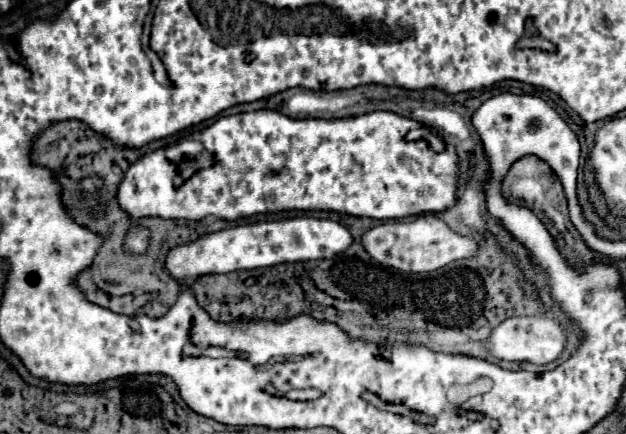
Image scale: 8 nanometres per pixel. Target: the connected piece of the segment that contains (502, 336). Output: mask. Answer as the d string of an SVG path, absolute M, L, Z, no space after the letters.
M522 316L522 318L508 318L500 326L492 330L492 336L488 338L486 346L488 350L504 360L526 360L532 364L548 364L554 362L564 346L566 346L566 330L560 322L556 322L552 316Z

